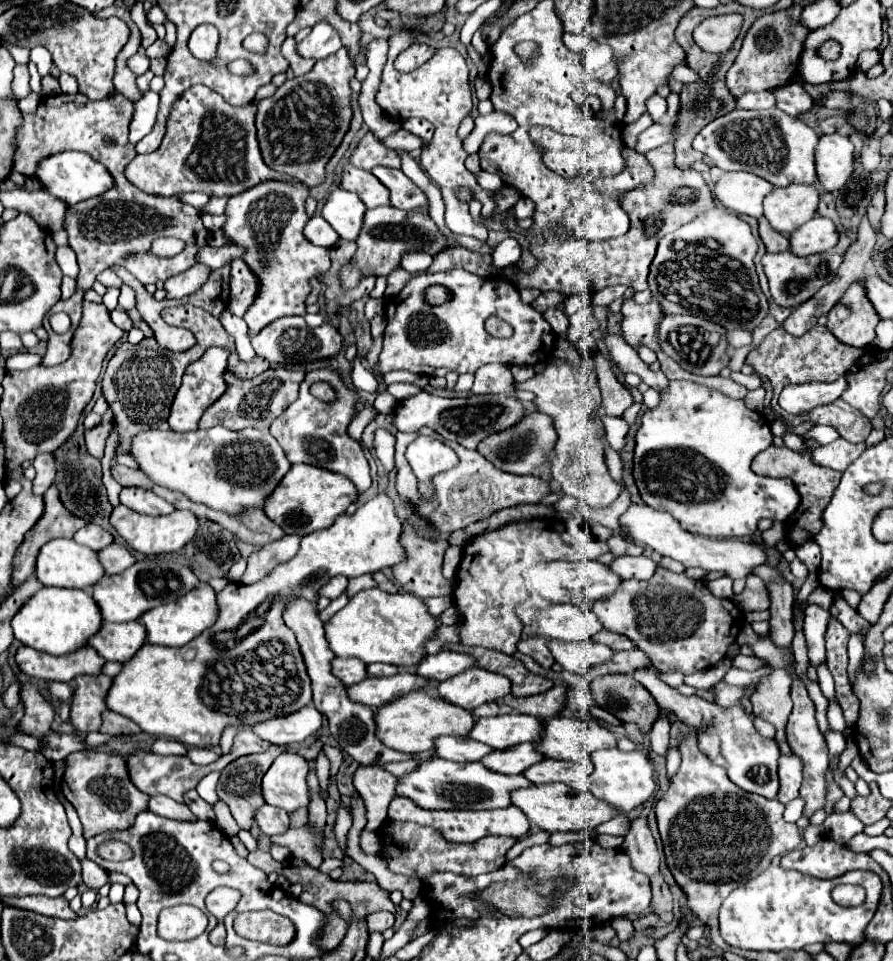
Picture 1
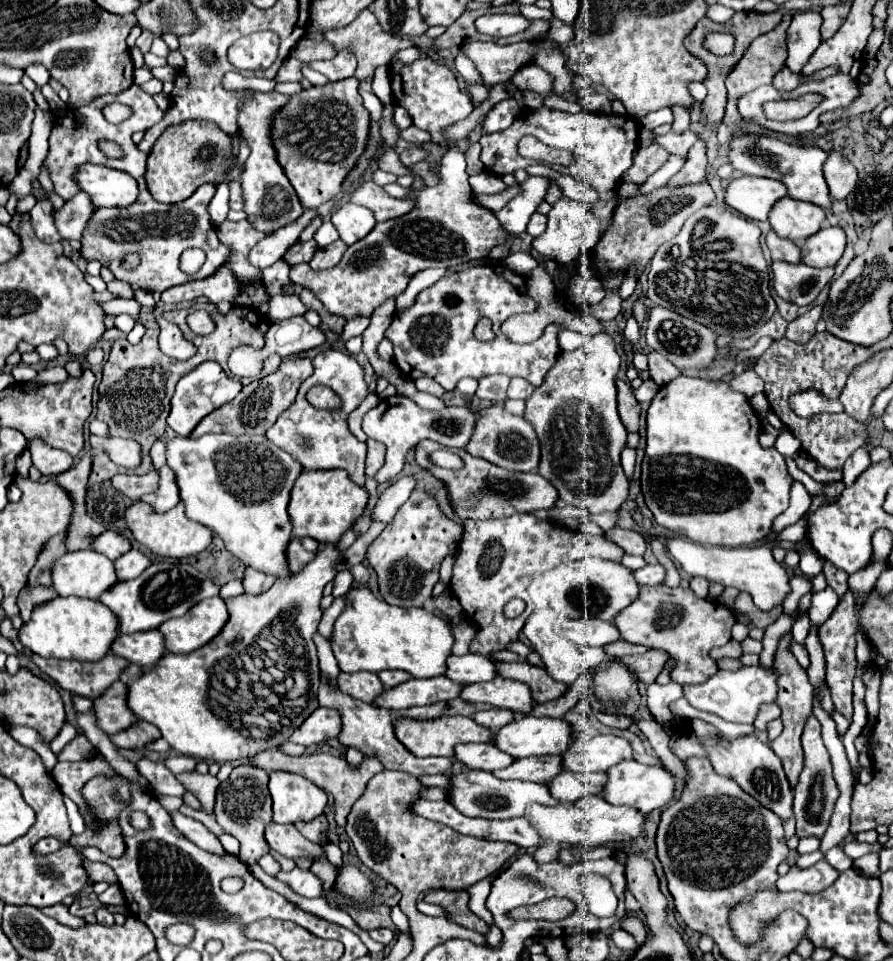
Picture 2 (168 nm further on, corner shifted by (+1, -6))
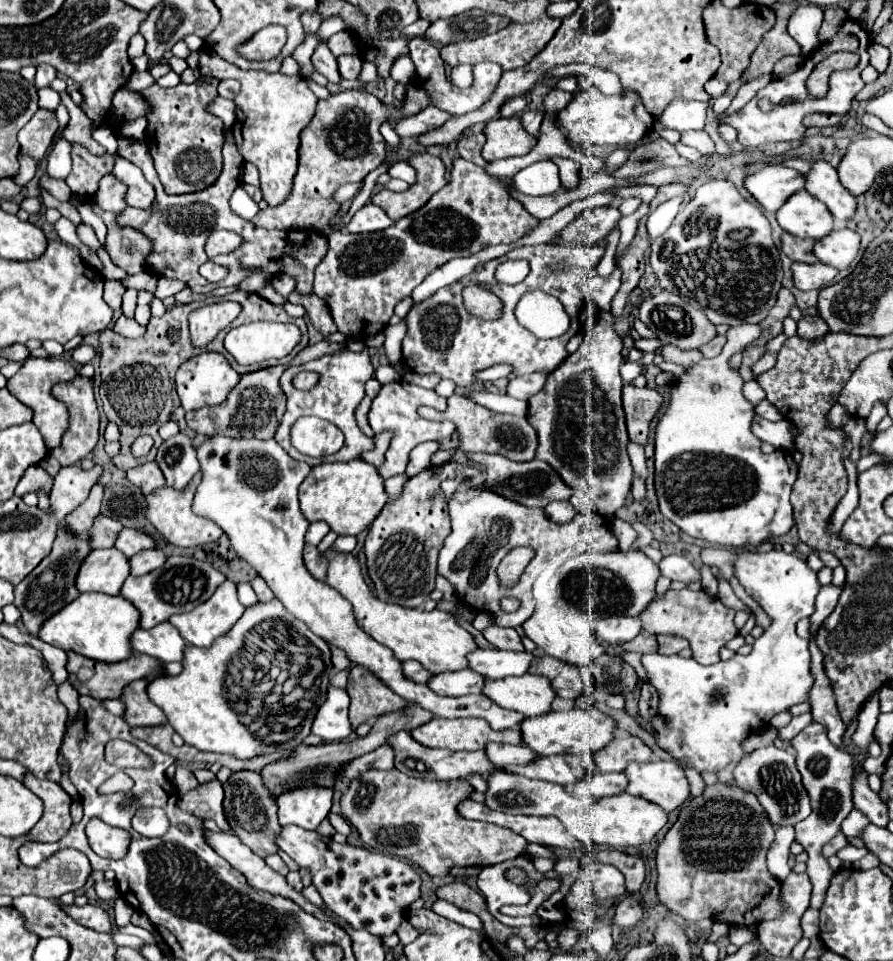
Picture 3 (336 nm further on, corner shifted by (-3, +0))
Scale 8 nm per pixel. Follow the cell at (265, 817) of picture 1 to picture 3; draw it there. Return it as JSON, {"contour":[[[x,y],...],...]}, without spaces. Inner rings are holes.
{"contour":[[[296,825],[284,827],[280,837],[278,837],[278,847],[286,851],[300,867],[306,867],[312,875],[312,885],[318,889],[318,893],[324,899],[324,905],[330,909],[330,913],[344,923],[348,923],[354,929],[366,929],[374,937],[388,937],[396,933],[400,927],[400,921],[408,917],[410,905],[420,899],[420,887],[422,879],[418,871],[406,861],[400,861],[396,857],[390,857],[386,853],[374,853],[362,847],[354,847],[350,843],[334,843],[330,837],[322,837],[316,831],[306,831],[306,829],[296,829]]]}

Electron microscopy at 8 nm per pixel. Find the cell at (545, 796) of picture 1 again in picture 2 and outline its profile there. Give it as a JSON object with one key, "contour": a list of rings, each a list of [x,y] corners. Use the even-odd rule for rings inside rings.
{"contour":[[[582,797],[572,803],[558,803],[554,807],[532,803],[526,811],[526,819],[530,825],[538,831],[540,837],[552,839],[556,843],[570,843],[580,845],[586,849],[598,847],[598,845],[614,845],[632,841],[640,835],[640,827],[644,823],[644,815],[632,807],[616,807],[606,803],[602,797]]]}

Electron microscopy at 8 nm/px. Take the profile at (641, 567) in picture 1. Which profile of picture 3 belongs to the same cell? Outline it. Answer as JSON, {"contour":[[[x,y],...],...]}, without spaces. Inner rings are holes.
{"contour":[[[668,555],[660,561],[660,571],[664,577],[670,577],[672,581],[682,581],[682,583],[694,583],[700,581],[700,571],[686,559],[680,555]]]}

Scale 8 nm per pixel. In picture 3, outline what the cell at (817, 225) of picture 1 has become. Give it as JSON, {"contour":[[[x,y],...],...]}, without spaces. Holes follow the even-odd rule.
{"contour":[[[848,227],[836,229],[828,237],[822,237],[816,245],[818,261],[832,265],[836,269],[848,269],[850,263],[856,259],[860,249],[860,235]]]}

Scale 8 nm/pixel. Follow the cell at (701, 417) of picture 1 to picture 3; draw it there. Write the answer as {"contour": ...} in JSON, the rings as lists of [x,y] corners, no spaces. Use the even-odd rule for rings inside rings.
{"contour":[[[744,323],[744,325],[736,325],[736,327],[730,327],[728,329],[728,343],[724,345],[722,353],[714,359],[702,359],[698,365],[694,365],[692,369],[688,369],[688,373],[684,377],[680,377],[676,383],[674,383],[674,389],[672,389],[672,401],[670,401],[670,407],[668,411],[664,413],[664,417],[660,419],[658,423],[658,429],[656,429],[656,495],[658,495],[658,503],[660,503],[660,511],[666,519],[670,519],[674,525],[678,525],[684,533],[688,533],[690,537],[696,537],[696,539],[704,539],[704,541],[750,541],[750,543],[714,543],[714,545],[720,545],[720,547],[734,547],[734,549],[744,549],[744,547],[756,547],[768,539],[774,539],[774,537],[780,537],[780,535],[786,535],[792,527],[794,527],[794,515],[792,515],[792,505],[790,505],[790,491],[792,491],[792,485],[796,481],[796,463],[792,459],[792,453],[790,451],[774,451],[770,455],[764,455],[760,451],[760,441],[752,435],[750,431],[750,421],[754,417],[754,407],[744,399],[742,395],[742,377],[736,369],[730,367],[730,357],[734,353],[744,353],[746,347],[756,341],[758,337],[762,335],[762,327],[760,325],[754,325],[754,323]],[[712,385],[718,385],[720,389],[714,391]]]}

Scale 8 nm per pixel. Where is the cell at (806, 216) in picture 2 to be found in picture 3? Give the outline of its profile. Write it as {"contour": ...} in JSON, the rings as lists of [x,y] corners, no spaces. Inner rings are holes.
{"contour":[[[808,191],[792,195],[778,211],[776,211],[780,227],[796,237],[822,239],[834,229],[834,217],[828,207],[810,195]]]}

